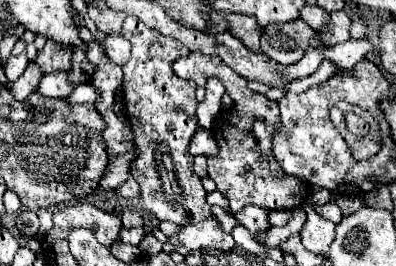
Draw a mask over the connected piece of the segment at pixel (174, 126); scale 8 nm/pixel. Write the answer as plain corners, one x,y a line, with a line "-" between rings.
126,16
122,36
132,44
130,60
124,64
122,92
136,152
130,174
140,186
140,198
158,220
170,220
178,226
204,218
216,220
206,202
206,190
192,170
194,158
188,154
190,138
198,130
196,84
172,72
172,64
190,50
182,42
148,28
136,16

